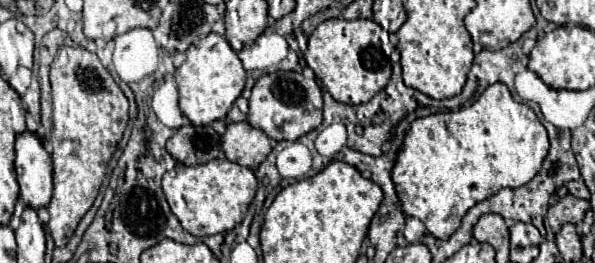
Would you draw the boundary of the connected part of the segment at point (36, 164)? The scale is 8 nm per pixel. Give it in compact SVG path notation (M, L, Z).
M28 130L16 138L16 176L24 206L46 208L52 196L52 160L44 142Z

